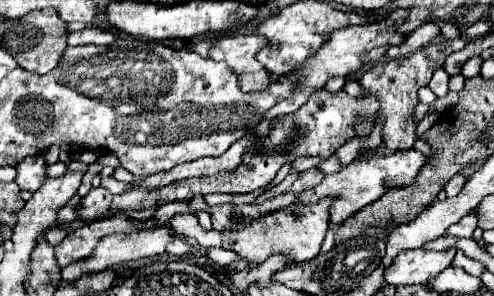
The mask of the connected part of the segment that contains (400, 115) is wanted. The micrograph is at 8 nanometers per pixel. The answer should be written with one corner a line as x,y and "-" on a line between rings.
456,38
456,40
444,40
444,42
436,42
430,44
418,52
414,52
408,58
398,58
398,60
382,60
378,64
374,64
370,70
366,70
360,76
360,86
366,90
364,96
376,96
380,102
380,110
378,114
384,118
382,124
382,142
384,146
394,152
394,150
410,150
416,142
416,118
414,118
414,108
418,104
418,88
426,86
432,78
432,72
436,68
442,66
442,62
454,52
454,50
462,50
462,46
466,46
464,38

